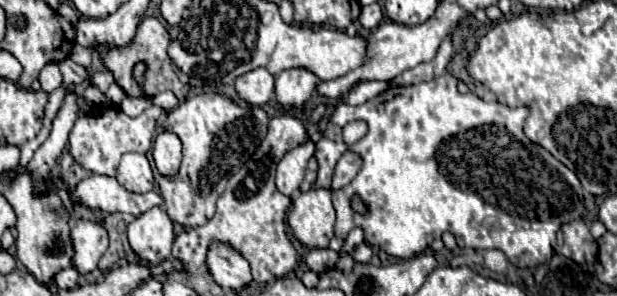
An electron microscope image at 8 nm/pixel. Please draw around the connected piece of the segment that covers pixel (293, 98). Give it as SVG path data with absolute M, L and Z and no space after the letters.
M291 68L283 70L279 76L275 76L275 98L281 106L301 106L315 90L319 78L303 68Z

